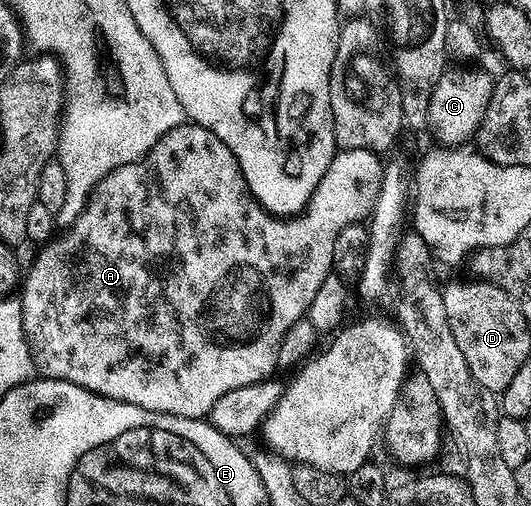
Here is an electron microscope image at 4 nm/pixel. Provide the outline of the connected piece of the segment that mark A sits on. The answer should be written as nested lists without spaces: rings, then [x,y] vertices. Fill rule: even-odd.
[[[183,121],[165,131],[141,159],[111,168],[95,184],[86,201],[86,207],[69,224],[70,228],[63,235],[55,234],[39,250],[42,252],[35,257],[30,272],[27,275],[25,272],[20,283],[22,324],[30,346],[30,355],[34,359],[35,372],[48,379],[63,379],[75,383],[105,399],[115,399],[121,403],[136,405],[140,409],[179,415],[185,419],[207,416],[216,397],[228,393],[228,389],[240,389],[244,385],[261,383],[263,379],[271,378],[278,367],[278,350],[284,333],[288,333],[288,329],[292,329],[296,321],[303,319],[324,277],[333,272],[332,245],[336,245],[340,229],[369,220],[374,210],[384,166],[383,160],[378,159],[381,159],[379,152],[368,149],[339,150],[307,200],[304,213],[282,218],[258,204],[244,181],[232,149],[228,149],[228,145],[224,145],[224,141],[216,137],[216,133],[189,121]]]

